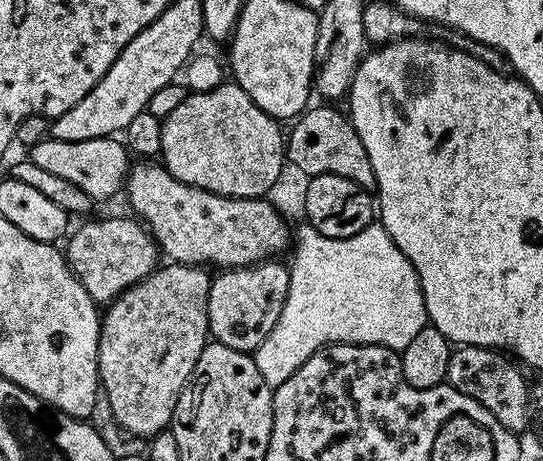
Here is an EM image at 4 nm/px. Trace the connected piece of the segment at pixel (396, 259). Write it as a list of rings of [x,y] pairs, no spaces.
[[[301,224],[294,230],[294,250],[295,246],[296,255],[290,261],[288,272],[290,288],[282,316],[278,316],[278,324],[270,328],[270,336],[266,336],[266,340],[262,340],[254,352],[262,380],[270,384],[285,382],[321,346],[330,346],[334,342],[385,346],[399,352],[410,344],[410,340],[414,340],[414,336],[418,336],[418,332],[422,332],[424,326],[429,325],[416,269],[394,244],[384,226],[373,224],[362,228],[362,232],[354,232],[354,236],[331,238],[322,236],[312,226]]]

